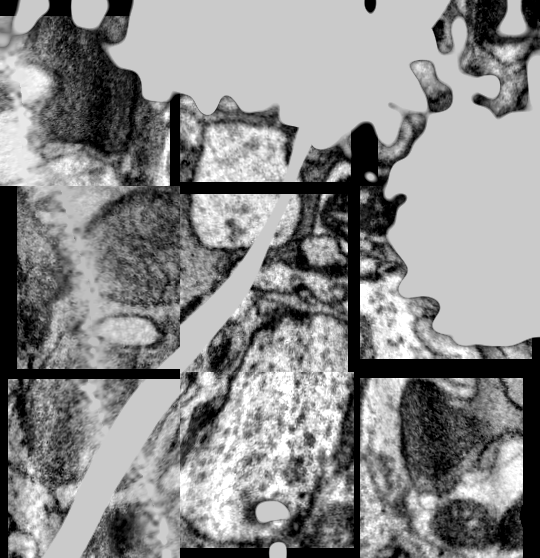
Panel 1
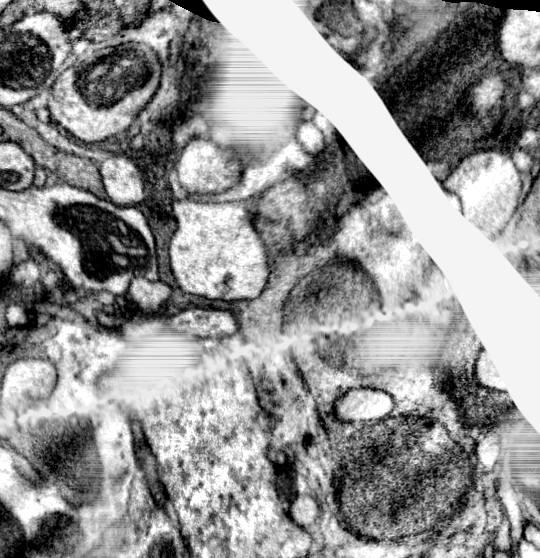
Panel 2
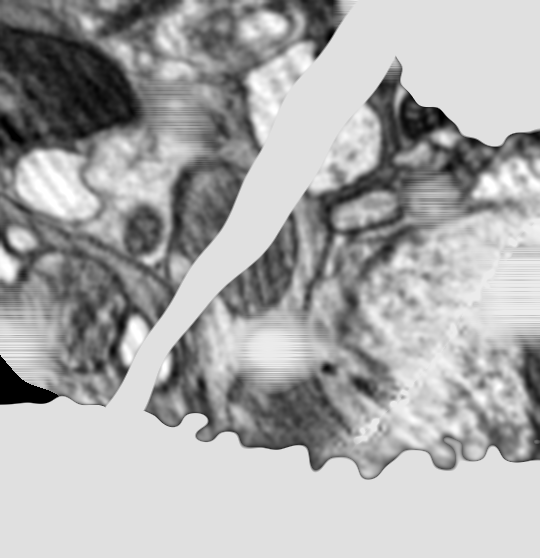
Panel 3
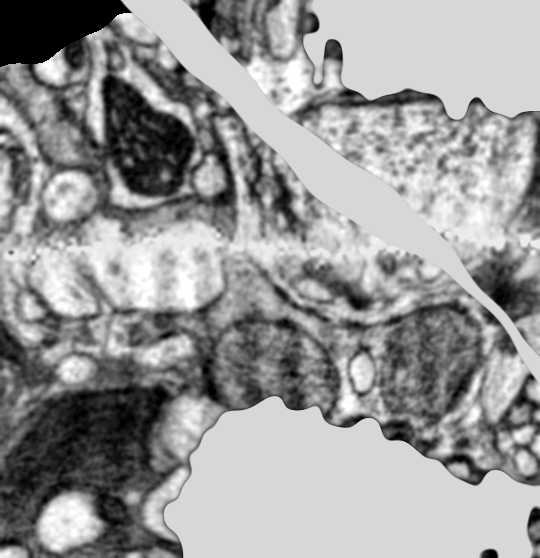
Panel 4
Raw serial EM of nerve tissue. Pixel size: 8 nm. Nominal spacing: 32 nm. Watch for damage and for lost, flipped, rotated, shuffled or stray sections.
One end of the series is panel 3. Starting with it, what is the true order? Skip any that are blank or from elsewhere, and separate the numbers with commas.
3, 2, 1, 4

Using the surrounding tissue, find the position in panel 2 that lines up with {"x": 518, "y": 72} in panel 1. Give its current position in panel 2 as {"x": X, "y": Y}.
{"x": 1, "y": 110}

